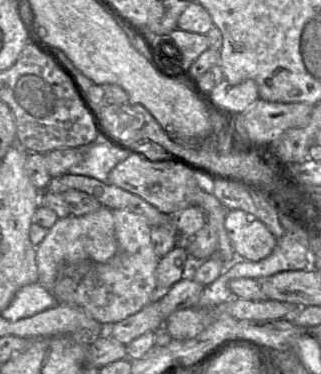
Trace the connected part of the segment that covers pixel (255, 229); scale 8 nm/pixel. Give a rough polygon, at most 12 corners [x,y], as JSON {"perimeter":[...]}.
{"perimeter":[[227,211],[225,229],[238,259],[260,261],[276,246],[266,225]]}

